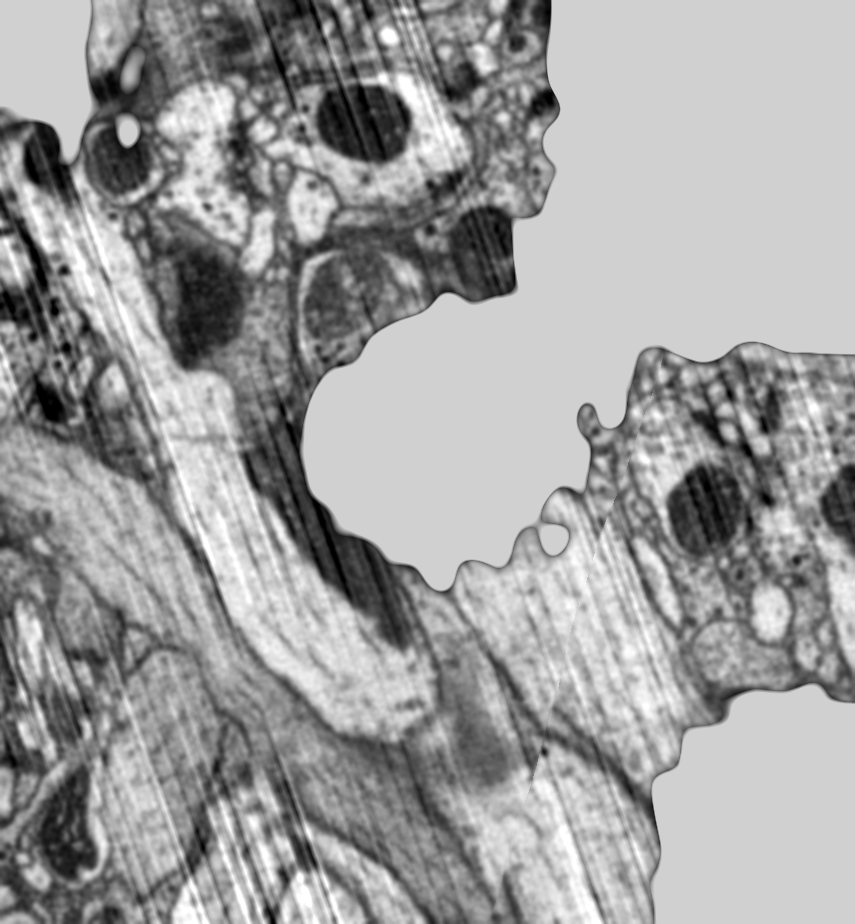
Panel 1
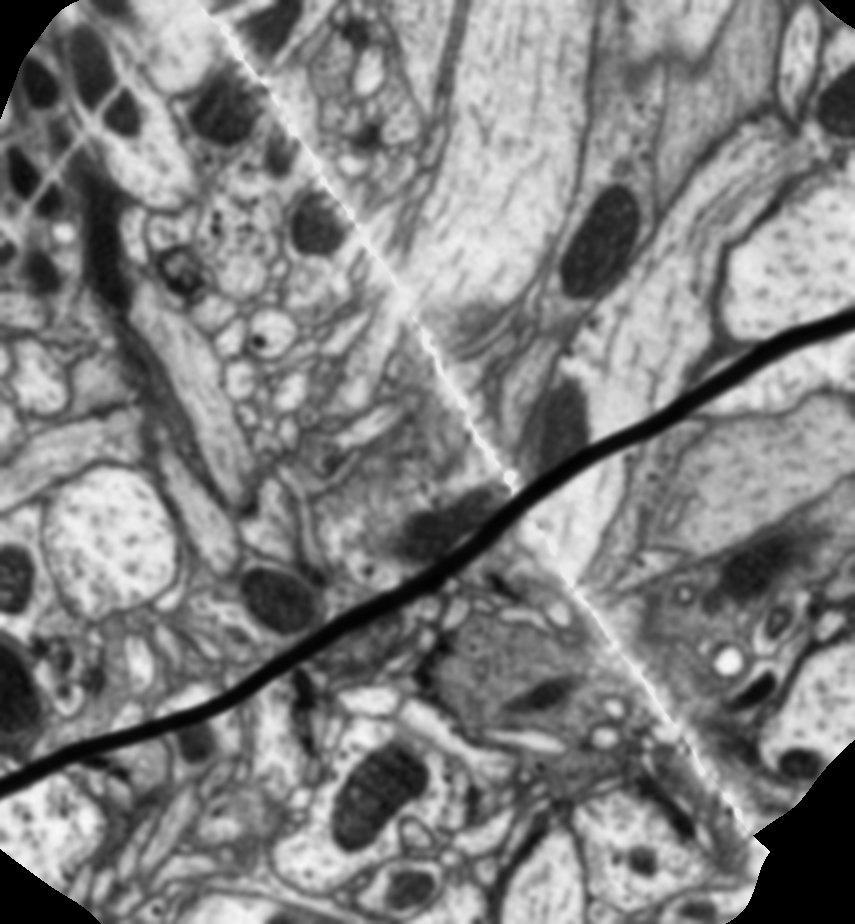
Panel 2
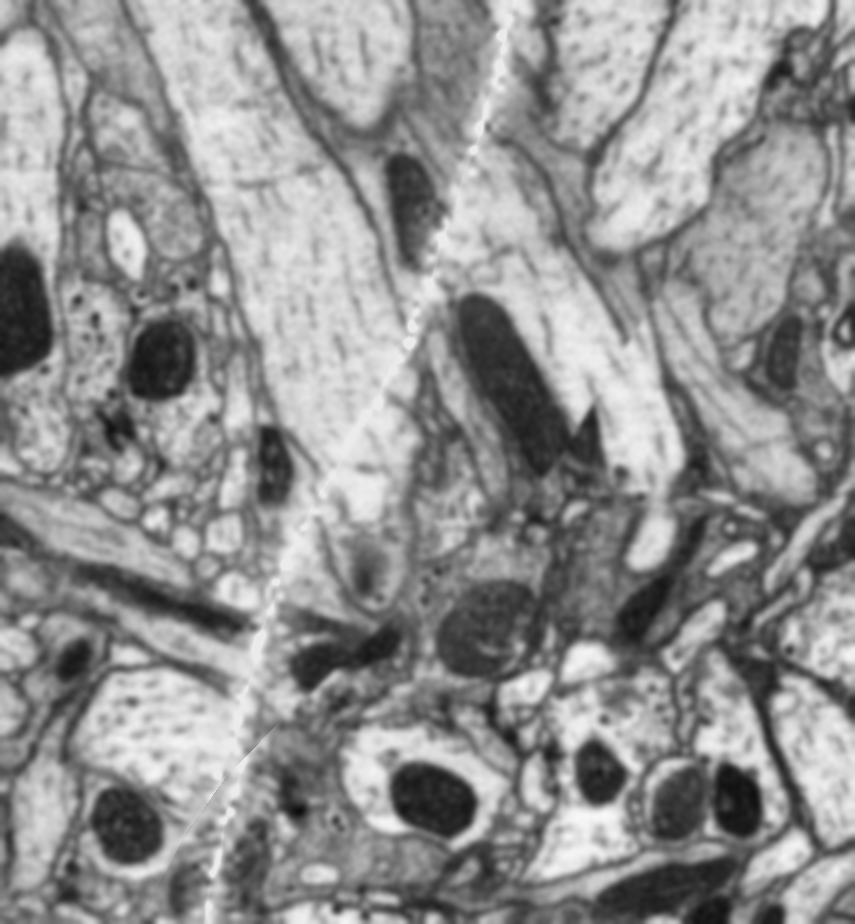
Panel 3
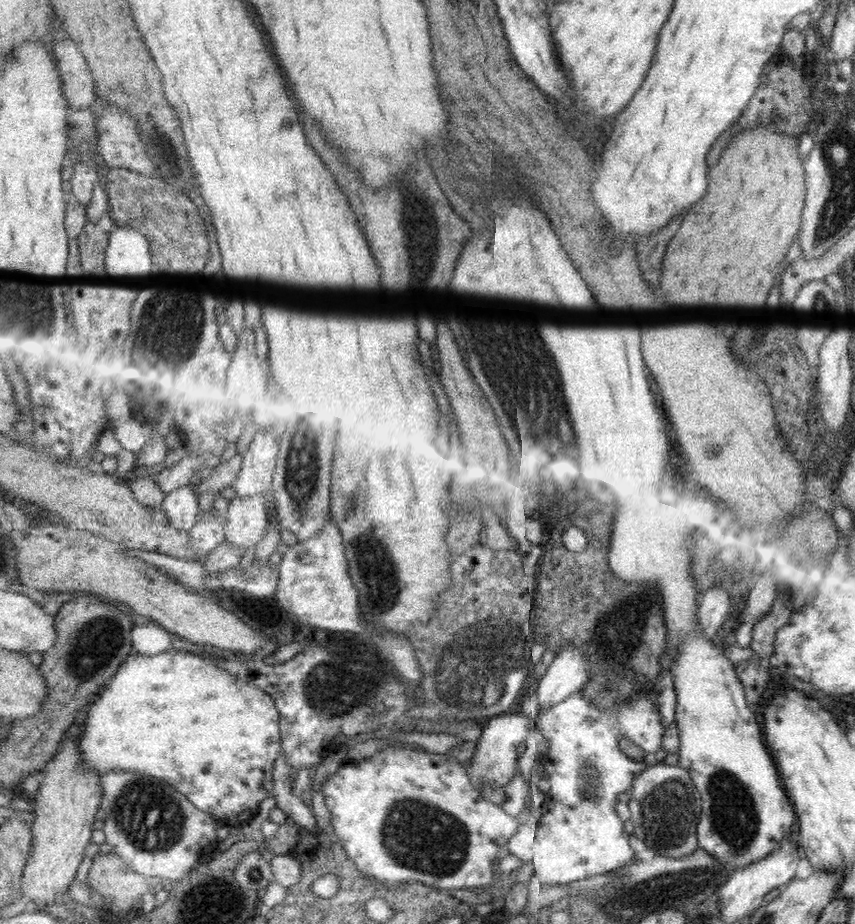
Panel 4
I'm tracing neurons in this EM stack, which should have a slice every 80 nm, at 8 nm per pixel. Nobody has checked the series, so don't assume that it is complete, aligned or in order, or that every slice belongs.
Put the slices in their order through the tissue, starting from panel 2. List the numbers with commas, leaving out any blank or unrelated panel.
2, 3, 4, 1

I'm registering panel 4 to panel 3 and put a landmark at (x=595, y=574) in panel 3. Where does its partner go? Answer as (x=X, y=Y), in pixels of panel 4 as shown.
(x=589, y=571)

